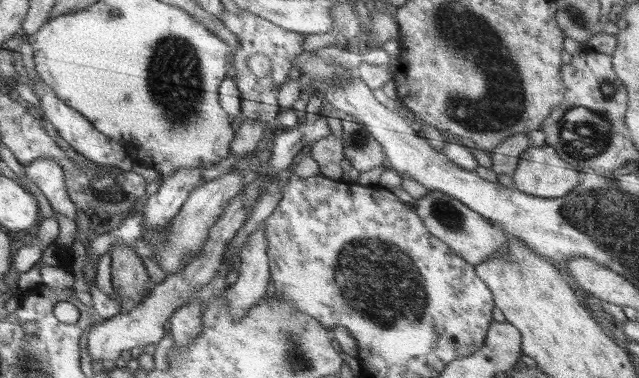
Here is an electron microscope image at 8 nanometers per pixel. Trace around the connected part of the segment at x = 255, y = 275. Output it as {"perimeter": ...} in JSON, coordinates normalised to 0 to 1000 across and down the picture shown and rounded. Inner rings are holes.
{"perimeter":[[[415,585],[405,593],[405,603],[383,635],[383,651],[374,661],[377,712],[371,746],[351,775],[355,791],[357,825],[366,844],[377,844],[391,812],[402,810],[407,791],[413,786],[415,765],[421,751],[423,714],[421,683],[418,680],[418,635],[415,635]]]}

